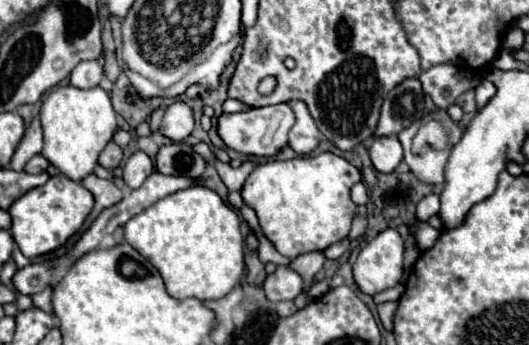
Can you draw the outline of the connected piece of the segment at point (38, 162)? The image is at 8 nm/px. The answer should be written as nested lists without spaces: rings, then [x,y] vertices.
[[[35,155],[27,165],[25,165],[25,173],[41,173],[41,171],[45,171],[47,169],[47,165],[49,165],[49,161],[43,157],[43,155]]]

